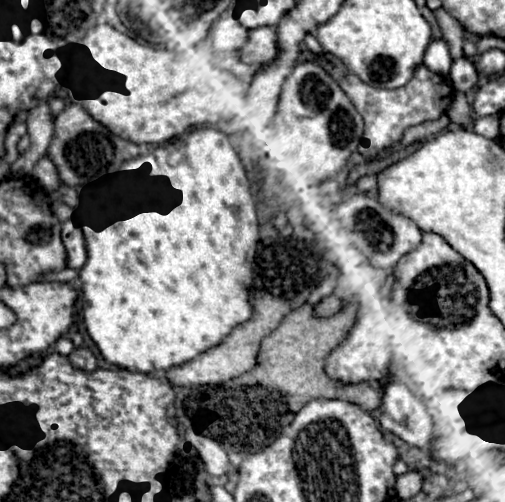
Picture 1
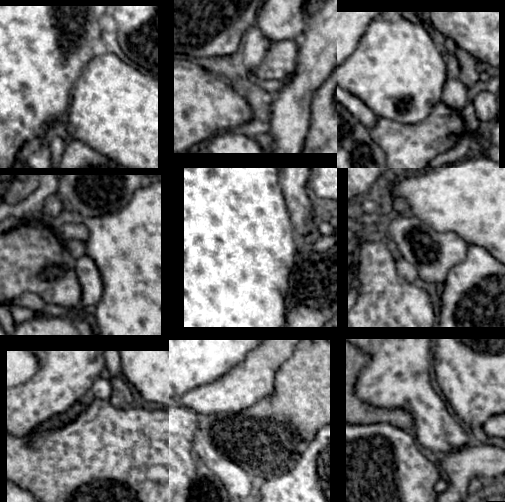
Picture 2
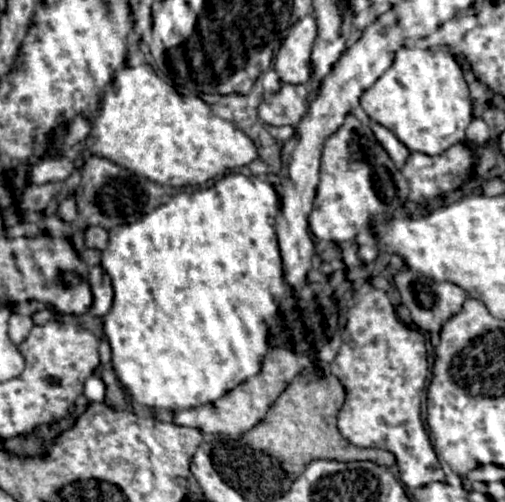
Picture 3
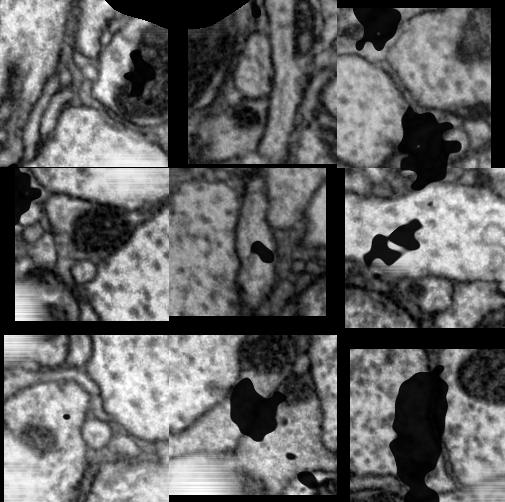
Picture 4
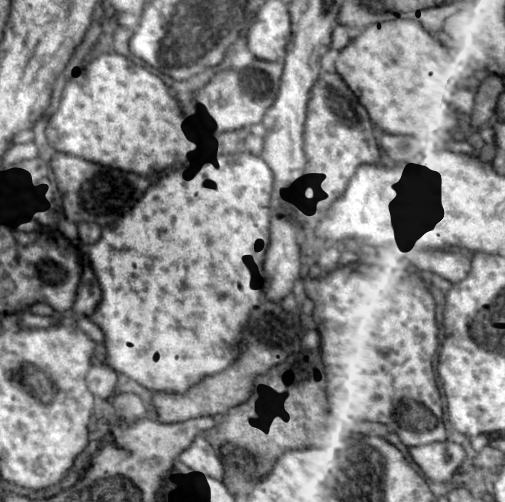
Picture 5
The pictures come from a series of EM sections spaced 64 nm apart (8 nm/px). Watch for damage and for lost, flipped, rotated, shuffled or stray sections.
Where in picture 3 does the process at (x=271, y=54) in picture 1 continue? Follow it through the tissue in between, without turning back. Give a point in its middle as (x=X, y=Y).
(x=290, y=105)

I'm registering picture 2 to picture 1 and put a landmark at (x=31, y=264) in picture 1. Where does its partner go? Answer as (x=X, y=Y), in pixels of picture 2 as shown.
(x=49, y=300)

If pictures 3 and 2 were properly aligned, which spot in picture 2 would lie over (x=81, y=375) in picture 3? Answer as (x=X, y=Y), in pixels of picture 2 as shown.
(x=86, y=374)

